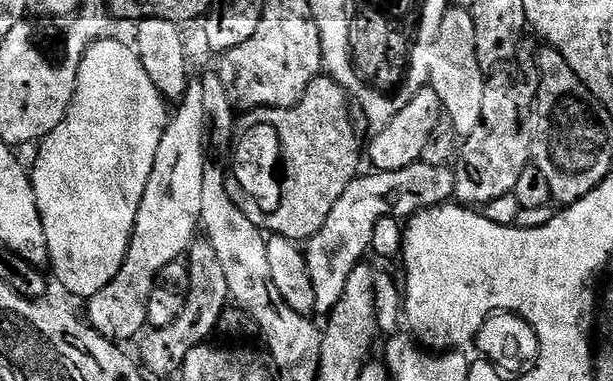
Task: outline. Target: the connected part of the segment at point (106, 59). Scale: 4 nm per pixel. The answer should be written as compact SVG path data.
M111 38L99 39L85 53L77 73L77 89L73 93L69 113L65 113L65 121L61 121L61 125L57 125L57 129L53 129L53 133L46 135L38 144L39 156L35 159L35 168L32 166L29 171L32 187L36 191L37 209L40 210L41 221L44 223L45 239L48 242L49 267L55 270L60 285L69 294L80 295L83 301L89 301L94 295L101 293L101 289L105 289L105 285L109 285L109 281L113 281L113 277L117 277L117 273L123 267L127 250L131 244L131 235L135 231L135 218L143 200L145 185L149 185L149 177L157 161L157 149L161 149L163 131L167 128L169 118L168 100L164 99L157 85L149 81L149 73L145 73L145 65L139 59L138 50L132 44L130 47L129 44L122 43L119 39Z

